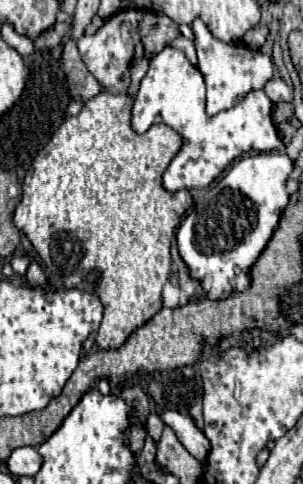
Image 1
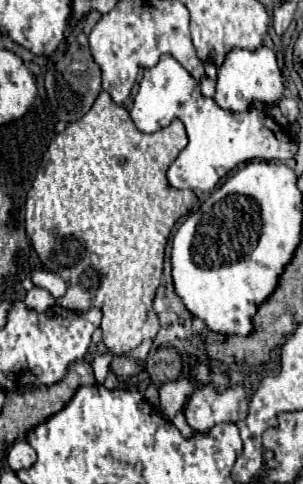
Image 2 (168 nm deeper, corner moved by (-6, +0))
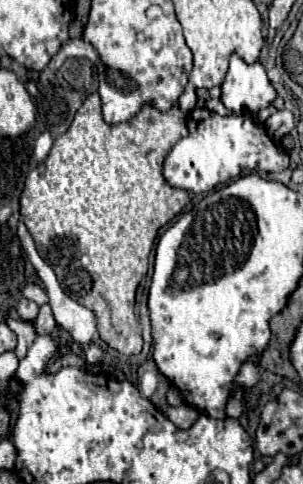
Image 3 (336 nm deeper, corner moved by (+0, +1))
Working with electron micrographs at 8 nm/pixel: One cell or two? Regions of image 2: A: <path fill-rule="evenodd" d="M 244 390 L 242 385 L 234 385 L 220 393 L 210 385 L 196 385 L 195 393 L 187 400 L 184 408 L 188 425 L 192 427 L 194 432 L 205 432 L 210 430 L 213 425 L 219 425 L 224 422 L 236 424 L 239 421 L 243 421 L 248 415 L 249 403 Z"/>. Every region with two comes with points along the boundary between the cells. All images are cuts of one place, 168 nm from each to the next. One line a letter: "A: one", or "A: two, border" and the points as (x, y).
A: one

